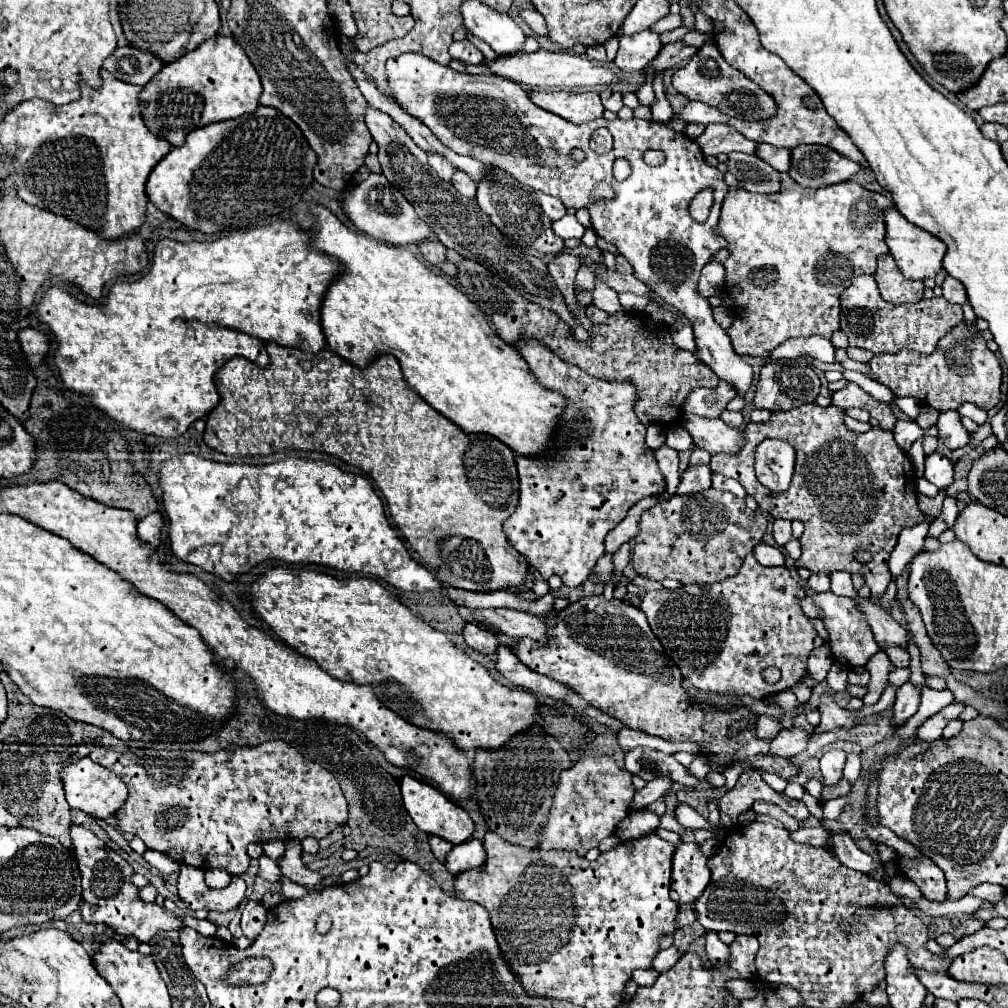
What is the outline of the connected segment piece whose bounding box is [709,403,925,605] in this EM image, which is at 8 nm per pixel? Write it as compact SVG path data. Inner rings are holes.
M805 403L797 409L791 411L777 411L771 413L771 419L767 423L749 423L743 431L743 441L745 445L737 453L719 453L711 457L711 471L721 473L725 477L737 479L745 491L757 501L761 511L767 511L773 517L781 519L799 519L805 525L805 531L801 535L801 557L795 561L795 567L805 567L811 573L833 573L833 571L849 571L849 573L859 573L863 575L865 583L871 589L871 601L877 605L881 603L881 597L885 595L885 589L891 581L891 573L887 567L889 555L893 547L897 545L897 537L901 529L905 527L915 527L919 525L925 515L917 507L917 475L915 467L905 455L905 451L895 443L891 431L883 431L881 427L873 427L867 433L853 433L843 425L843 409L829 405L829 407L819 407L817 403ZM763 439L781 439L787 441L795 447L797 453L797 463L795 463L795 473L791 479L791 485L783 493L773 493L763 487L753 471L753 455L757 445ZM867 551L873 555L869 563L861 563L855 559L855 553Z

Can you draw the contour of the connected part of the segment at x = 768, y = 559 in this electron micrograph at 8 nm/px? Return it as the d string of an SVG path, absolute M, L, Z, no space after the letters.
M765 543L755 545L753 555L755 555L755 559L757 559L761 565L783 565L783 563L785 563L785 557L783 557L781 549L771 547L771 545L765 545Z

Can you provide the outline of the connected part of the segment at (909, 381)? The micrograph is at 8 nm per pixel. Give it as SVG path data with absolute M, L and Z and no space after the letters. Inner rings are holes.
M961 323L939 341L939 347L931 355L915 351L899 351L897 355L879 355L869 361L869 367L879 383L887 385L897 397L915 397L927 407L937 411L957 409L963 401L975 403L981 409L991 409L999 403L1001 395L1001 365L997 357L987 349L975 325Z

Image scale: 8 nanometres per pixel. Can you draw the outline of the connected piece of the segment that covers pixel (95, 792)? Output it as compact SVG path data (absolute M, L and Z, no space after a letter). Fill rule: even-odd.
M83 757L83 759L67 765L61 771L61 779L63 779L65 797L67 797L69 807L85 811L85 813L89 813L93 817L101 817L101 819L113 817L125 805L127 795L129 795L127 785L115 773L111 773L109 769L93 763L89 757Z

